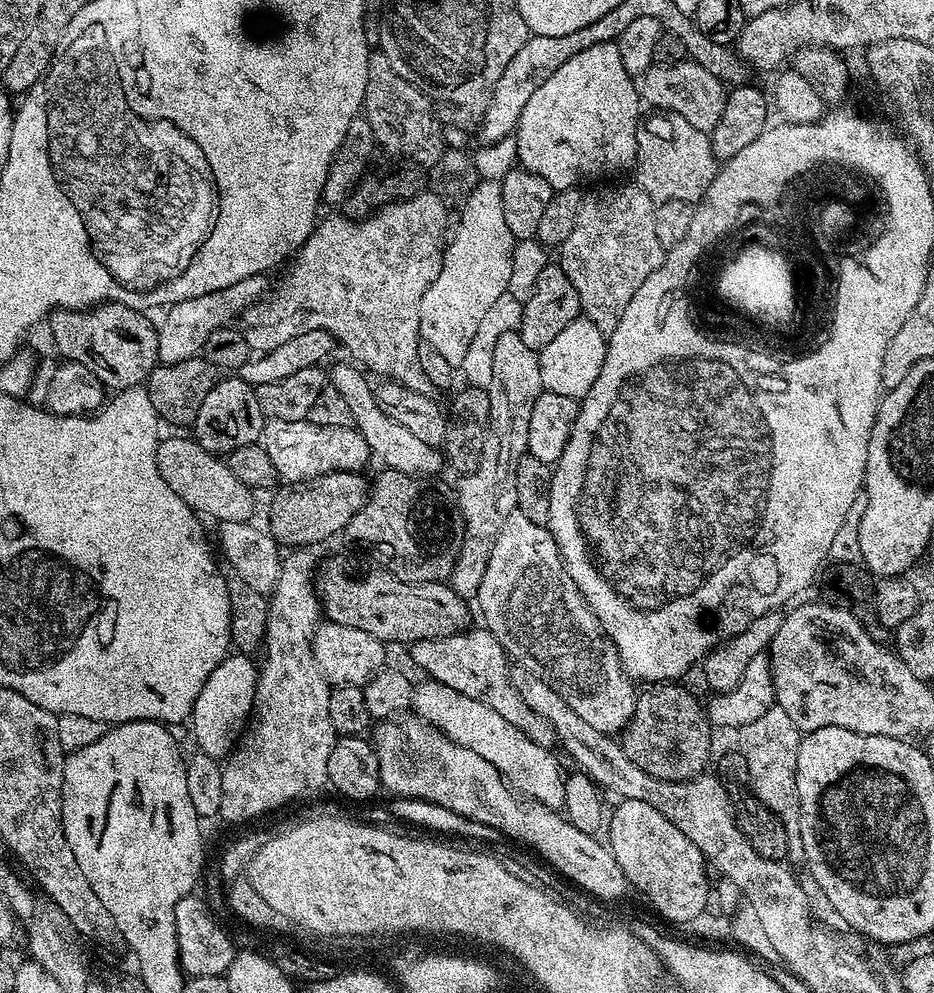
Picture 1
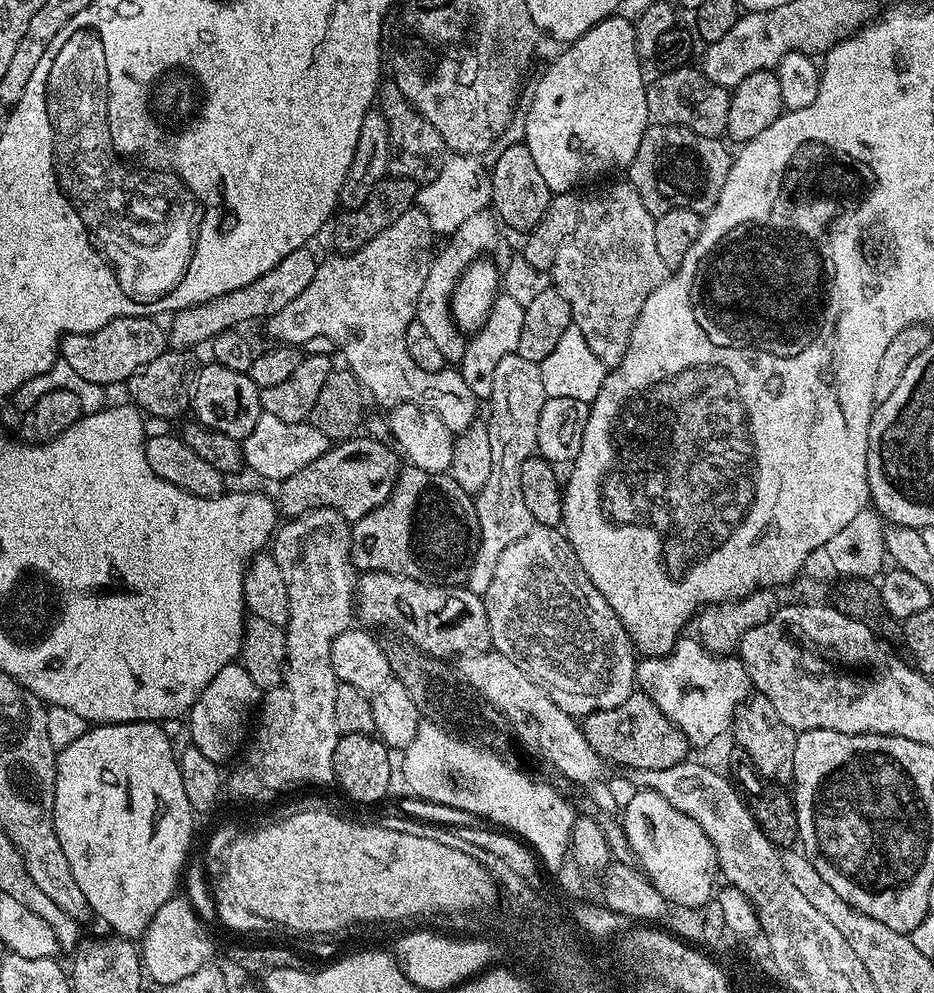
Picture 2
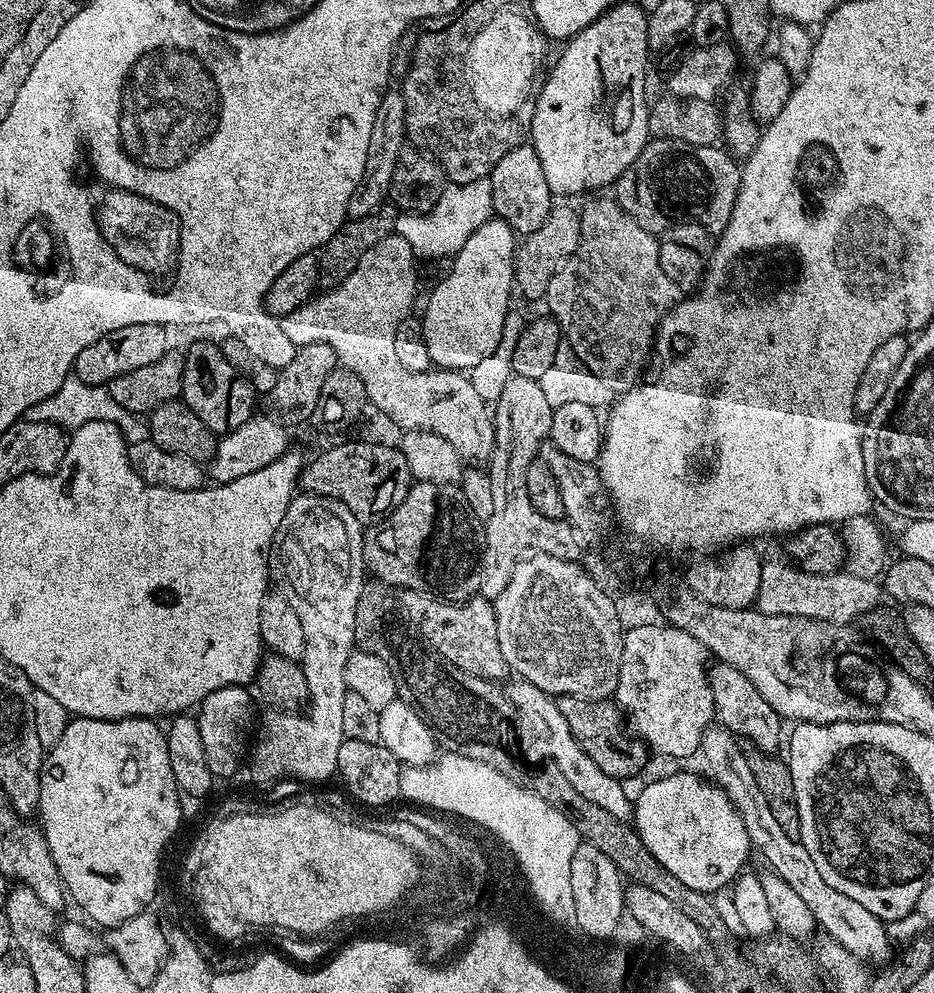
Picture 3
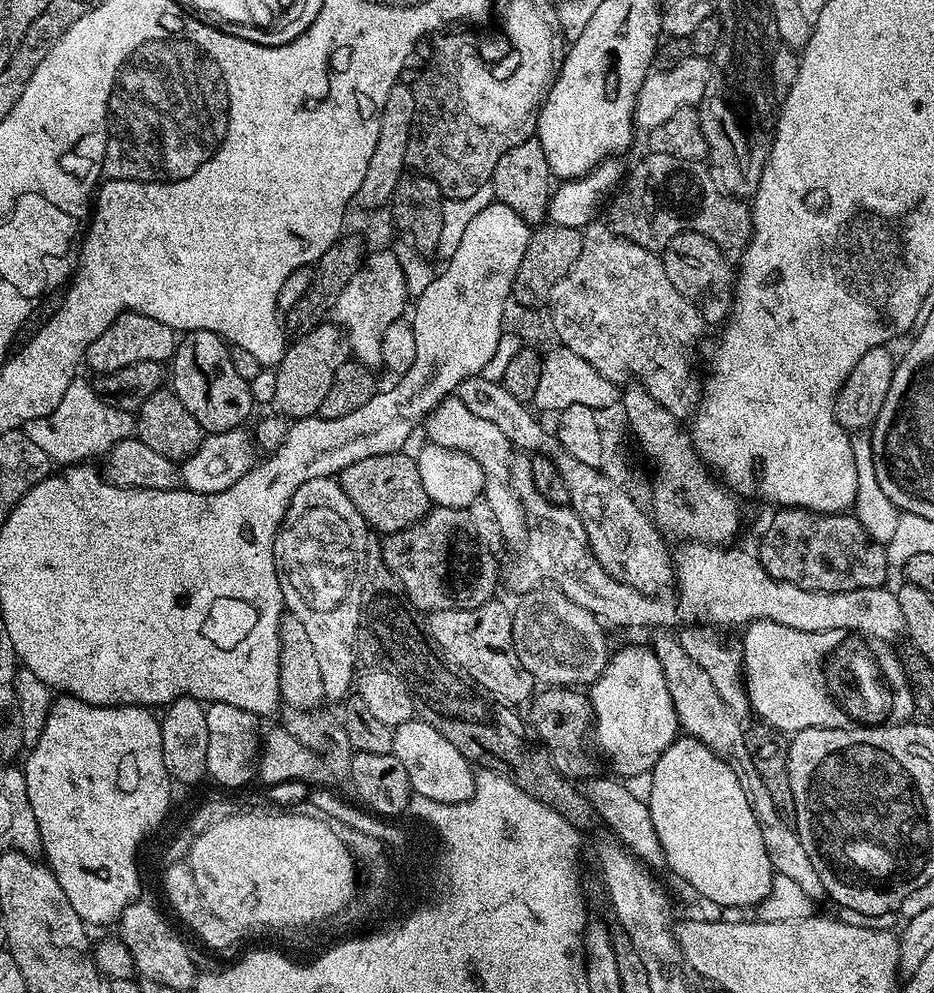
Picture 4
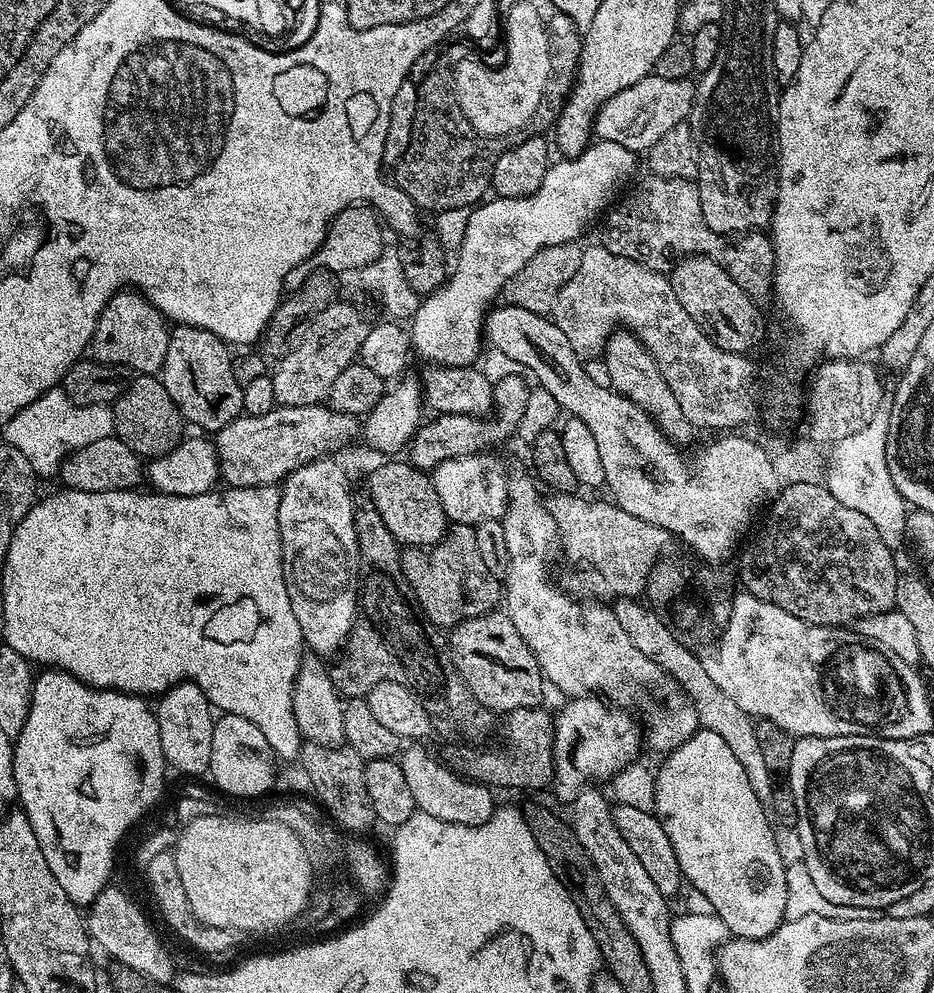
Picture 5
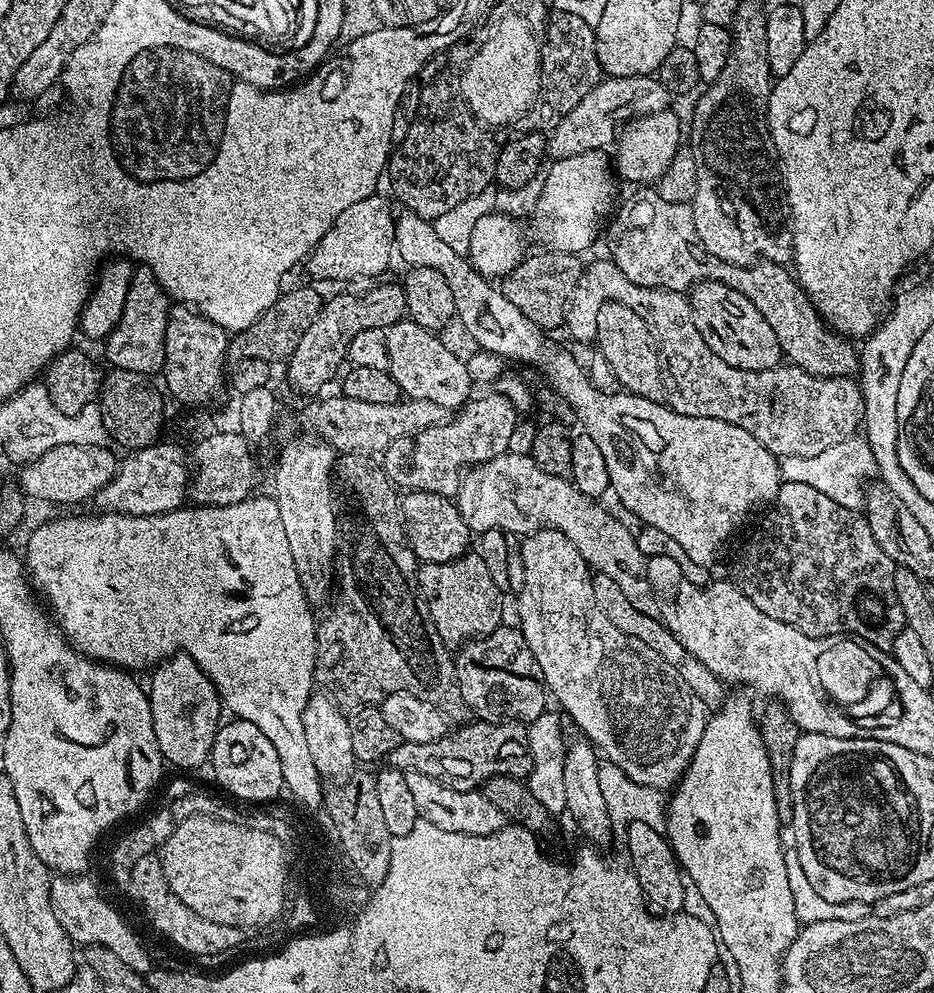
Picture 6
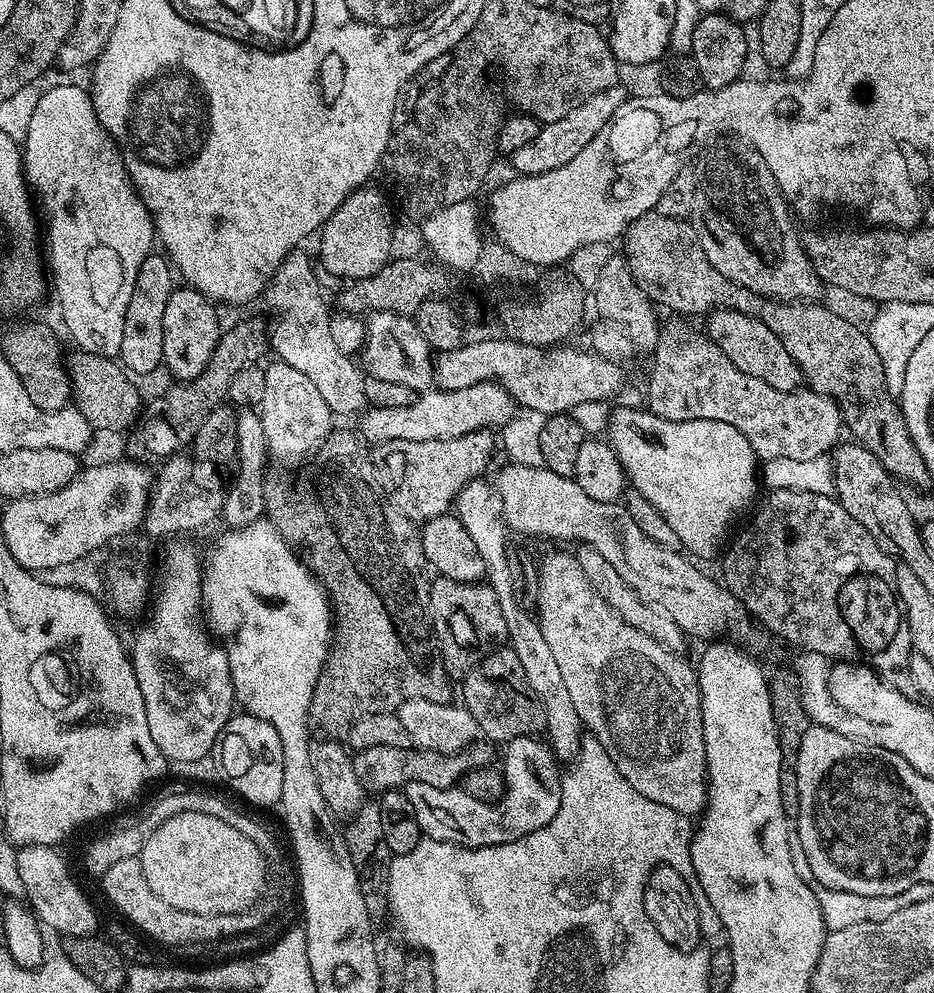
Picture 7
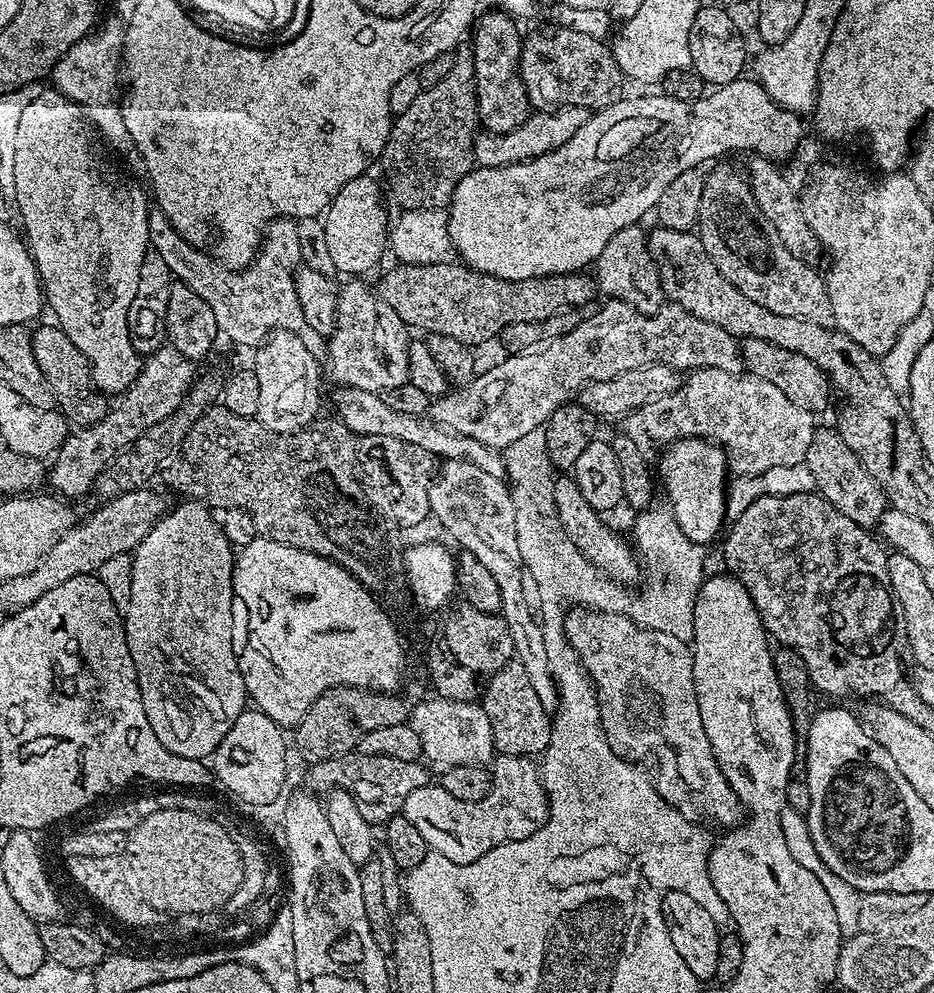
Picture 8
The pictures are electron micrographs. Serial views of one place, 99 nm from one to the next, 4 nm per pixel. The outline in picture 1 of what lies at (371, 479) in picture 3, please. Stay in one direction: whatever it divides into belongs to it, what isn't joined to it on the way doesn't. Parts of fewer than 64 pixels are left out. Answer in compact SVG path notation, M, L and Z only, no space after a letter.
M327 472L309 480L300 480L297 484L285 483L280 487L271 493L273 496L272 505L268 508L267 531L281 546L316 546L312 544L330 539L335 532L336 535L343 533L350 518L362 510L370 491L370 480L360 472Z

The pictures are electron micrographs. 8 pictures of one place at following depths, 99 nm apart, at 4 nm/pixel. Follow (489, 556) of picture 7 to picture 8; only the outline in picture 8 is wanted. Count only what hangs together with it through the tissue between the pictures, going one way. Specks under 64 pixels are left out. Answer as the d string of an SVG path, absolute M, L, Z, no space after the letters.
M444 460L439 465L438 475L428 488L428 506L431 515L457 540L463 551L474 554L486 570L498 581L498 590L502 590L502 606L499 615L504 617L510 630L510 638L514 638L515 659L530 674L530 682L534 686L538 698L542 702L542 710L555 713L560 695L556 689L556 680L550 670L550 658L546 656L546 642L540 629L539 621L530 617L529 608L525 605L525 595L522 594L522 576L526 571L522 562L522 554L518 554L518 530L516 529L516 503L512 497L512 489L504 480L494 478L494 474L486 474L479 466L474 466L469 460Z

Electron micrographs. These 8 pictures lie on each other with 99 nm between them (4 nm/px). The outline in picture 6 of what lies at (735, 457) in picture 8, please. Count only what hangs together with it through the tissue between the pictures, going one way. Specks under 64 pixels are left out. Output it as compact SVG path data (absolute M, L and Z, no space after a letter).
M603 259L581 271L578 286L574 286L574 294L568 299L563 327L568 328L574 339L592 342L596 339L596 315L604 304L613 300L630 306L630 310L646 322L654 338L664 370L666 403L675 412L730 420L754 434L754 438L778 458L822 454L822 450L830 450L830 446L838 446L838 442L857 435L864 418L864 393L855 379L815 376L791 362L761 372L738 370L722 362L722 358L702 342L685 293L630 282L611 259Z

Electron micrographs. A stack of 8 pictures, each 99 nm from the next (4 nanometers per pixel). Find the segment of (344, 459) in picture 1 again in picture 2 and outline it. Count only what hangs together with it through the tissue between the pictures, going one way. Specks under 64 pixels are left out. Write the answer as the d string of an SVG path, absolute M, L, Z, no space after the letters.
M264 412L258 418L258 426L250 430L250 434L242 441L242 464L245 469L257 472L264 480L276 480L283 482L298 470L310 466L322 454L326 454L330 447L330 441L322 430L318 430L310 423L291 424L274 418L274 414Z

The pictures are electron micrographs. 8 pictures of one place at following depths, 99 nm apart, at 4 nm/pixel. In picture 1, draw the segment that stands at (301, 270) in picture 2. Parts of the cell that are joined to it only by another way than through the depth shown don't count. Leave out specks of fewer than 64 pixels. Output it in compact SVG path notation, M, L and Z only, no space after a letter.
M260 273L250 278L234 282L222 290L208 291L206 294L184 299L182 302L169 305L162 322L157 325L158 354L161 364L174 365L175 362L189 360L197 355L216 329L231 325L252 304L264 298L269 291L269 277Z

